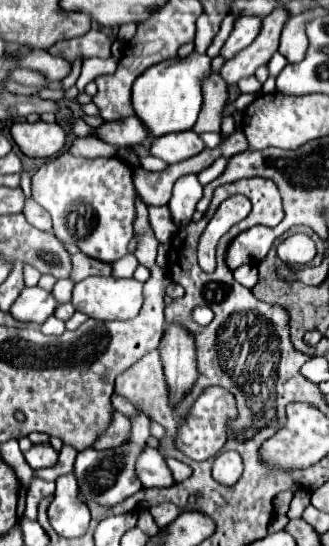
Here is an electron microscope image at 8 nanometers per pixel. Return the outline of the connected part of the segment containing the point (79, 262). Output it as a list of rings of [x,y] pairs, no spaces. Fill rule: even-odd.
[[[78,252],[72,256],[72,272],[70,272],[70,280],[72,282],[80,282],[88,276],[110,276],[112,274],[112,264],[90,258],[82,252]]]

